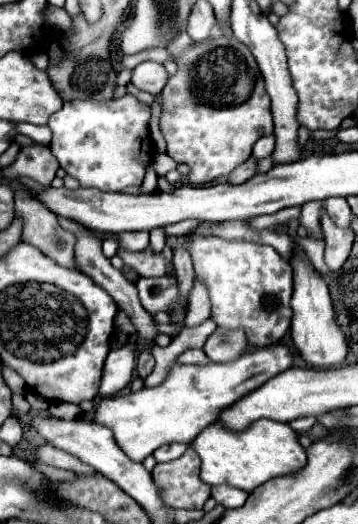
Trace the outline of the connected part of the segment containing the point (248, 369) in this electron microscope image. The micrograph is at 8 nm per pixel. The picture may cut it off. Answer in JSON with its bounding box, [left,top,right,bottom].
[92,344,292,462]

